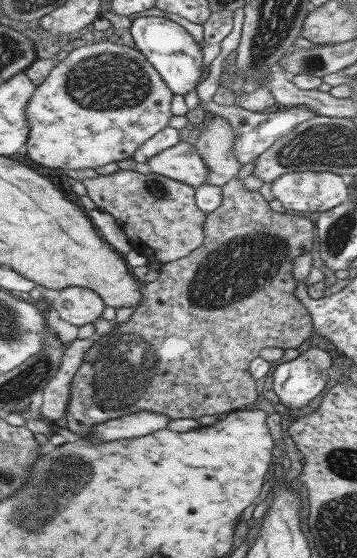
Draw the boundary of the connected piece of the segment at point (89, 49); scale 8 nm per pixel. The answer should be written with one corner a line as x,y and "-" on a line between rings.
98,37
98,40
93,44
74,48
64,59
56,62
56,65
46,76
45,81
40,86
36,86
36,91
31,96
31,101
28,102
27,107
27,128
29,130
27,139
28,151
25,152
25,155
27,155
28,159
44,167
63,168
65,172
75,169
93,169
94,167
106,165
106,163
112,163
112,161
117,162
121,159
130,158
132,153
146,139
150,139
152,135
156,135
157,131
166,127
172,117
170,103
173,95
170,93
170,89
162,82
156,70
148,63
148,60
134,47
126,47
119,43
114,44
101,37

